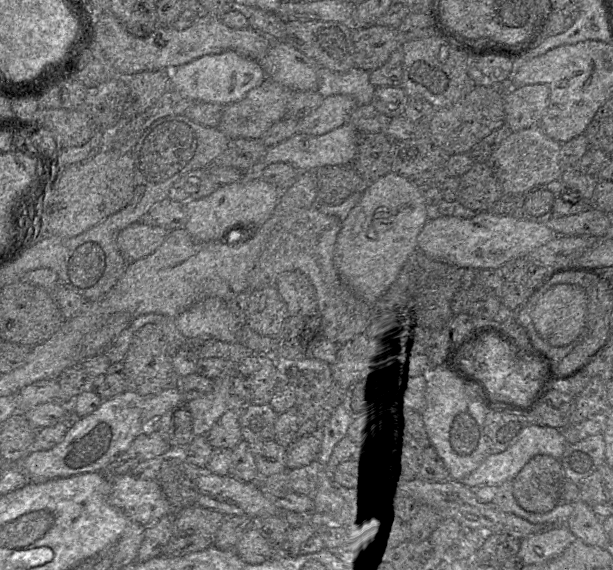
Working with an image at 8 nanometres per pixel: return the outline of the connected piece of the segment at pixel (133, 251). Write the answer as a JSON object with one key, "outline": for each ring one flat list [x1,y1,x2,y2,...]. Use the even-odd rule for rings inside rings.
{"outline":[[135,222,118,234,117,245,123,257,132,262,153,253,163,243,168,232,147,222]]}

